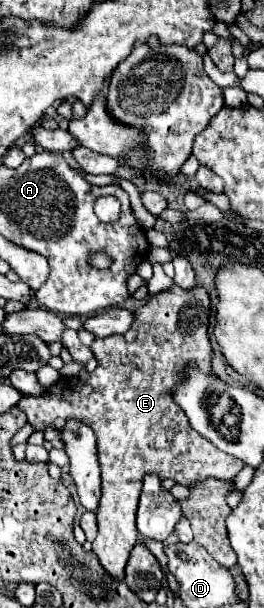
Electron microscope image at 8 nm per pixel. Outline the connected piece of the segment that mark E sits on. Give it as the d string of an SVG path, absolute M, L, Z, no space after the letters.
M173 285L133 311L135 321L127 333L93 341L93 357L99 365L87 383L77 377L61 377L43 395L23 397L17 405L37 431L43 431L47 425L61 429L73 417L95 431L103 493L97 509L99 533L93 541L93 553L115 577L123 577L129 553L139 539L135 511L143 475L155 473L161 479L189 485L207 477L233 479L245 465L193 431L185 411L173 403L177 369L197 363L205 375L213 375L213 347L207 333L209 313L211 301L203 287L185 291Z

